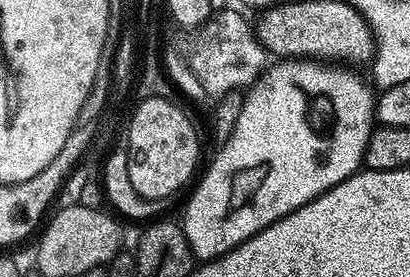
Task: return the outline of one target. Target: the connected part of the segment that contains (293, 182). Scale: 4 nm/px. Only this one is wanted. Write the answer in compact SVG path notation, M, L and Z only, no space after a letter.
M278 62L275 64L278 64L275 68L274 65L267 67L257 83L245 93L240 118L236 118L236 130L232 130L232 138L228 138L228 142L224 142L217 149L218 153L215 154L214 161L207 166L206 173L204 173L204 168L201 173L201 176L203 175L202 181L200 181L200 176L197 183L193 185L193 188L195 187L194 193L191 194L190 201L186 204L186 213L180 217L182 231L185 232L190 243L190 251L199 261L215 260L216 257L232 251L233 248L240 246L260 230L272 226L272 222L292 214L292 210L296 210L300 206L310 204L315 198L322 196L328 190L332 190L363 167L366 143L376 127L376 100L373 95L370 97L371 89L368 84L368 89L366 89L365 82L360 77L350 73L353 71L343 70L338 66L327 66L322 62Z

